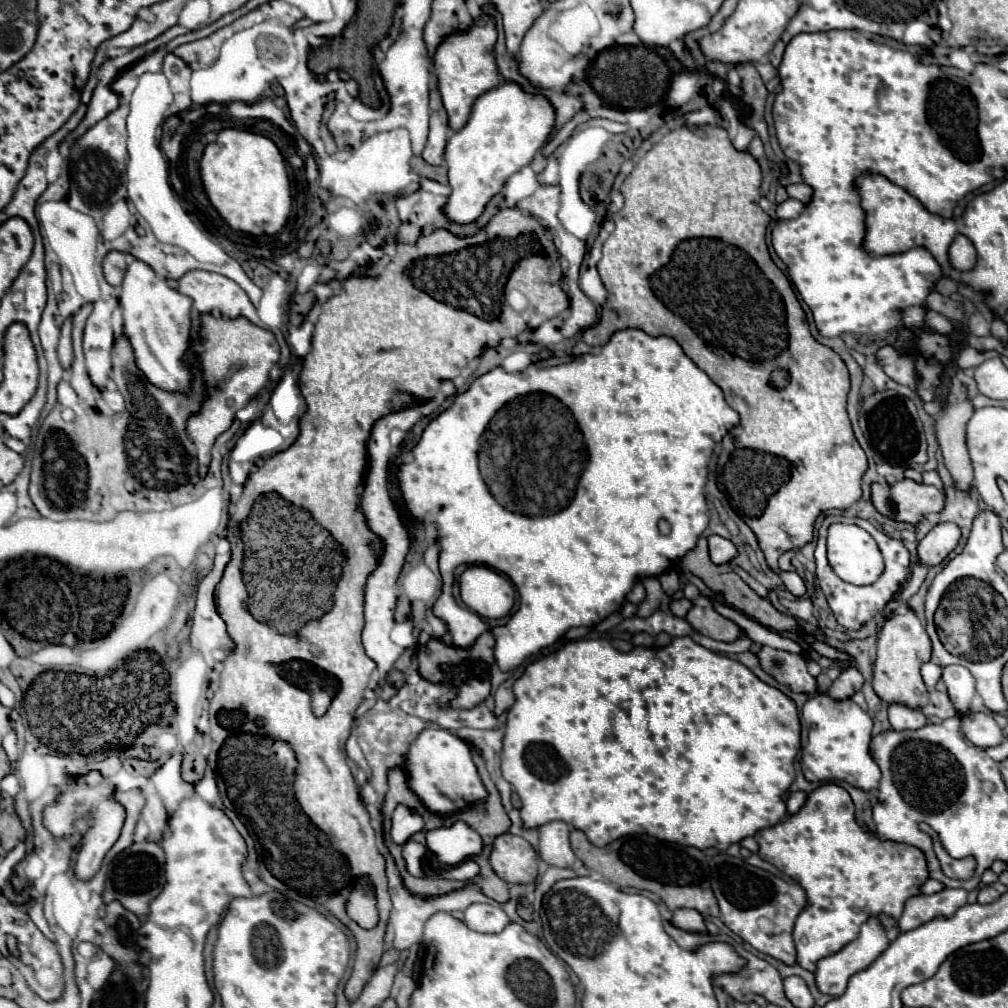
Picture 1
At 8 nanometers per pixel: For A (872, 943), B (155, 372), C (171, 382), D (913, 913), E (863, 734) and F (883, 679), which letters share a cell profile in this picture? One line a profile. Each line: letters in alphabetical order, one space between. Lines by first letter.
A
B C
D
E
F

